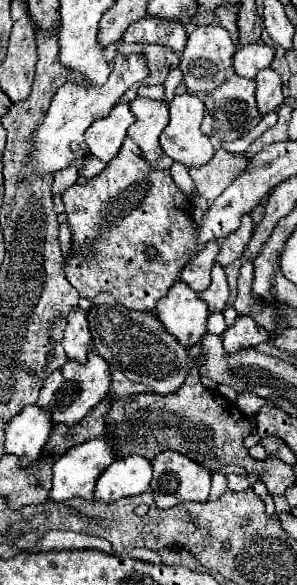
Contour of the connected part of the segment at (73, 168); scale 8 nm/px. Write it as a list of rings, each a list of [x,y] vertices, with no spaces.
[[[78,157],[78,159],[74,159],[66,169],[56,171],[56,173],[54,173],[52,193],[54,193],[54,195],[60,195],[60,193],[64,193],[68,187],[72,187],[72,185],[78,181],[80,169],[84,167],[84,163],[86,163],[86,157]]]

